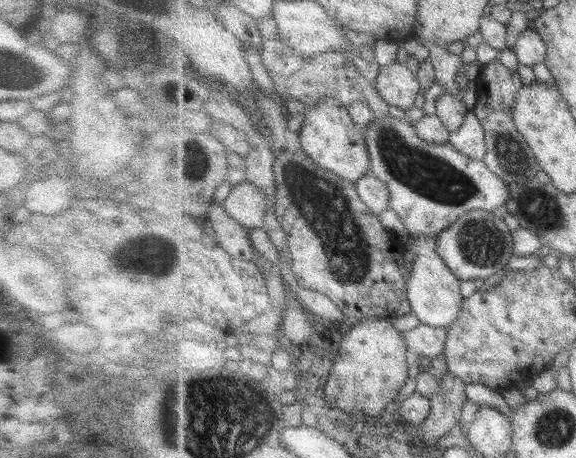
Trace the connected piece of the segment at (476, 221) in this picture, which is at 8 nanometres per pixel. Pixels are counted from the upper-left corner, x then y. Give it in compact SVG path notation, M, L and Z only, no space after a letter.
M471 210L460 215L453 225L438 234L436 250L449 269L463 281L486 280L508 267L514 256L513 242L514 235L509 231L503 218L496 217L489 210Z

